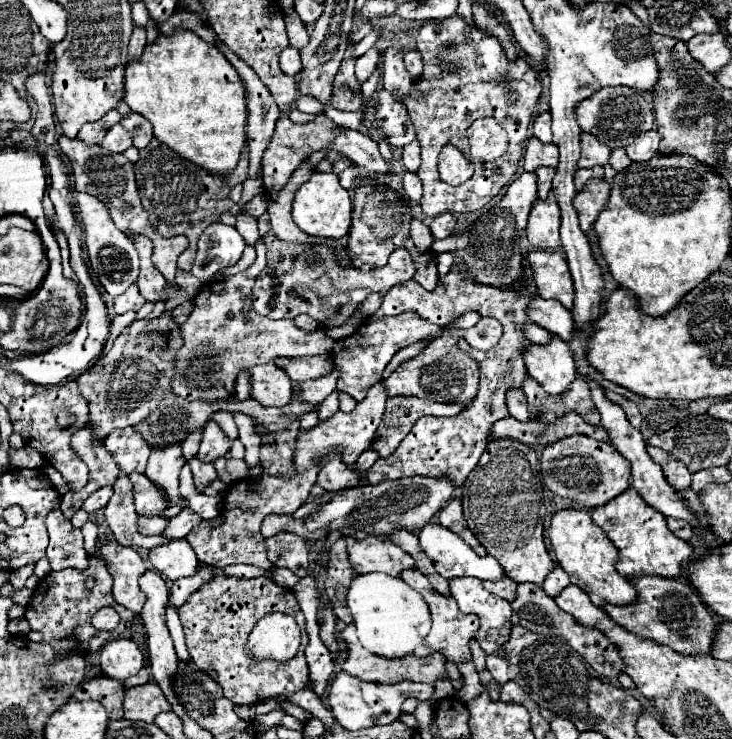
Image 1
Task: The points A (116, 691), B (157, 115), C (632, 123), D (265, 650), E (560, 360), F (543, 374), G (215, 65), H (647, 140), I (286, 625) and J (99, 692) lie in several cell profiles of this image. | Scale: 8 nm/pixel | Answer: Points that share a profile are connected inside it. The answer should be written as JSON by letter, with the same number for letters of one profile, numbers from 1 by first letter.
{"A":1,"B":2,"C":3,"D":4,"E":5,"F":5,"G":2,"H":6,"I":4,"J":1}

